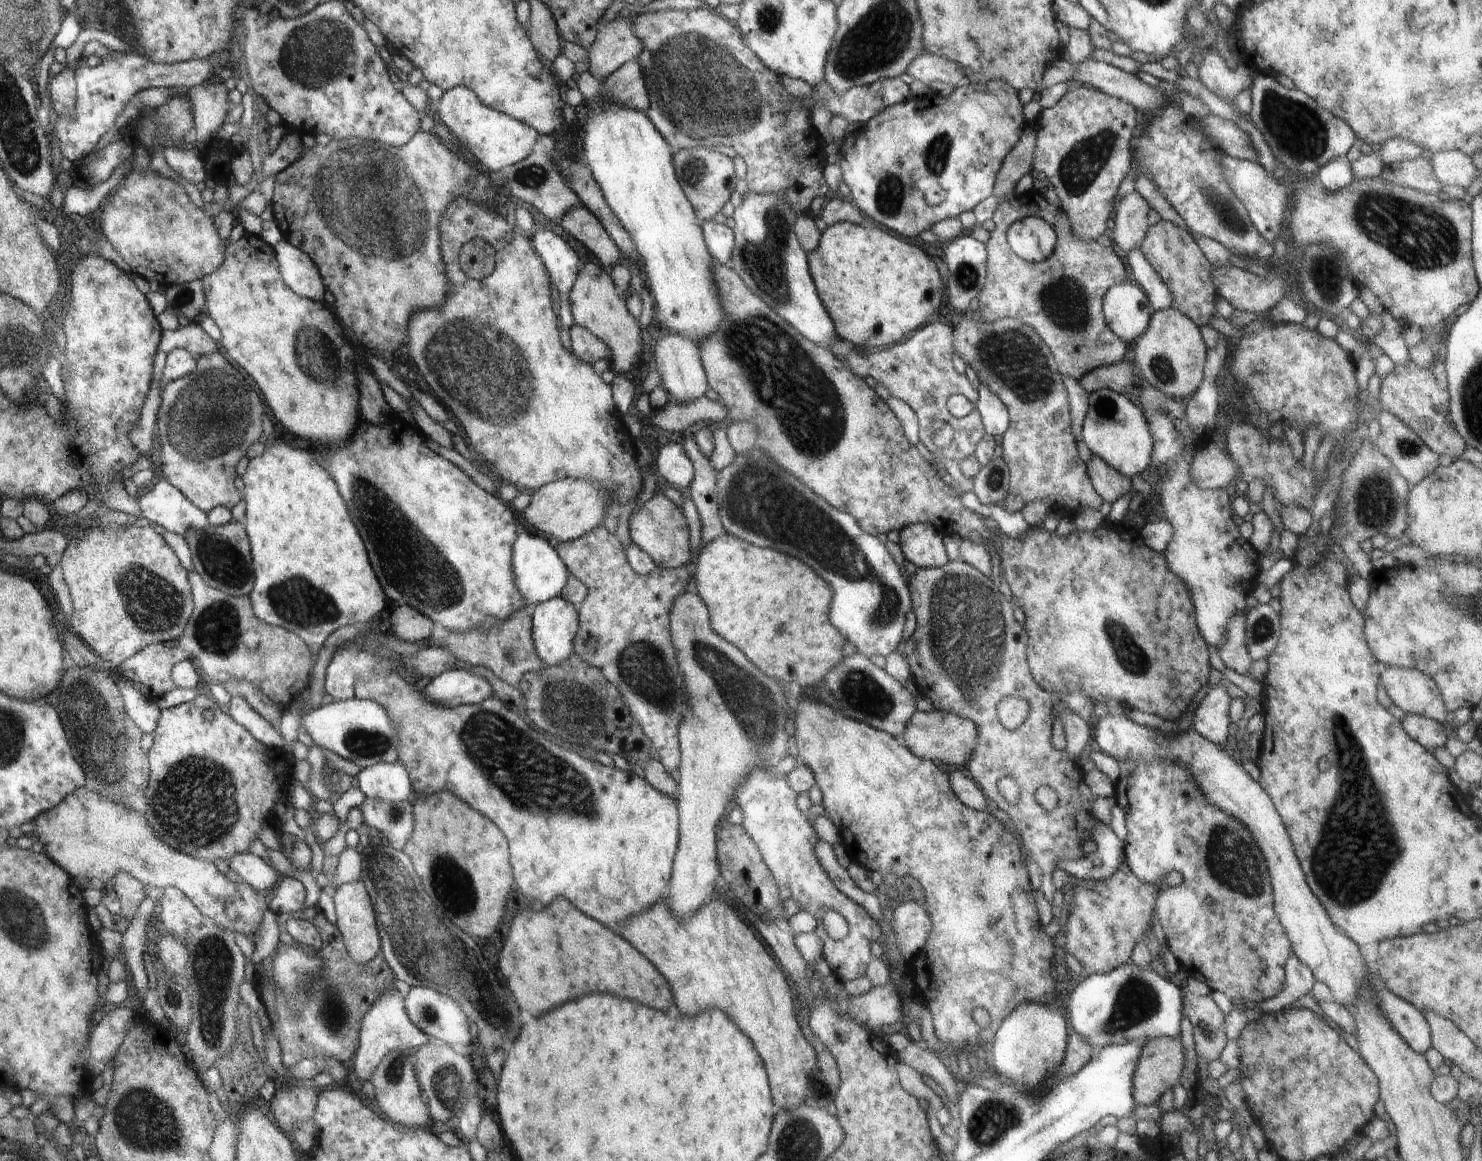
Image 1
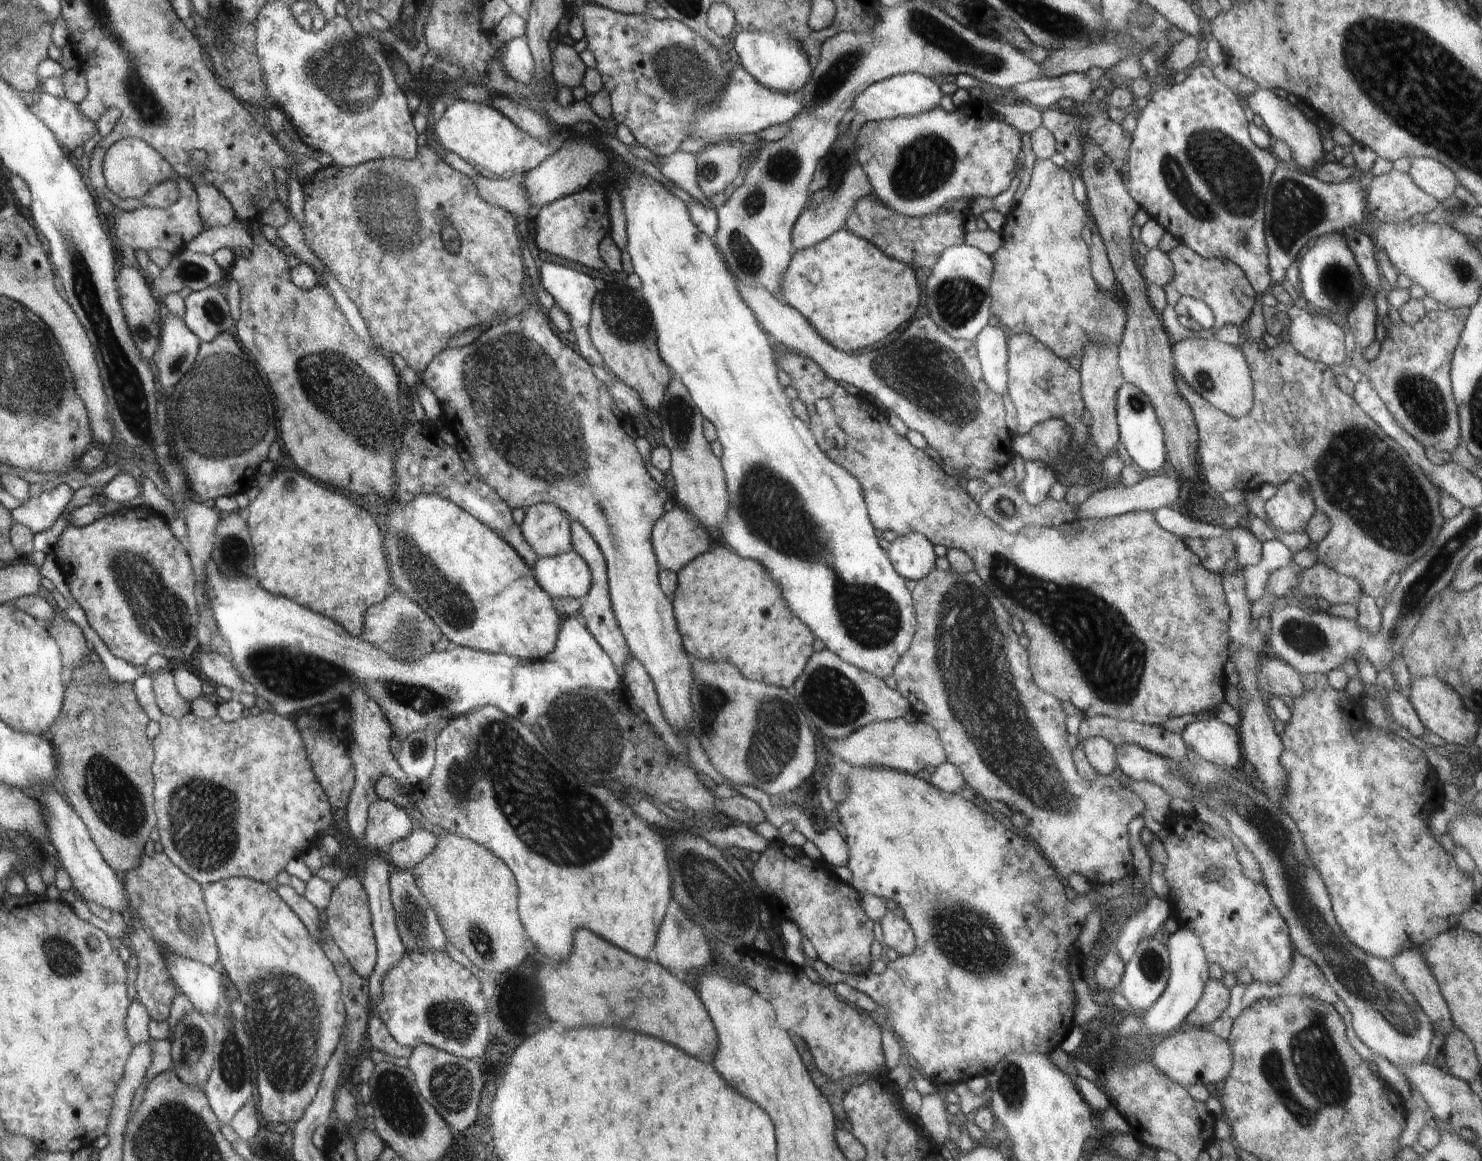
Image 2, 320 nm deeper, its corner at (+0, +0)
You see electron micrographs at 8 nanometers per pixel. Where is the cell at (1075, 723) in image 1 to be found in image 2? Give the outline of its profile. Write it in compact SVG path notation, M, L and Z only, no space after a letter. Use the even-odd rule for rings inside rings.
M1087 738L1083 742L1086 758L1101 777L1116 776L1117 750L1115 746L1105 738Z

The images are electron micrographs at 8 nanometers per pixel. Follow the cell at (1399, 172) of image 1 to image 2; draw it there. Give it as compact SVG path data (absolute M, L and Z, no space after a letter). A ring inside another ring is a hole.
M1396 169L1369 178L1369 181L1365 183L1365 190L1368 214L1372 210L1372 216L1376 216L1378 220L1385 223L1402 224L1402 220L1410 219L1414 214L1426 215L1432 212L1438 204L1433 196L1426 194L1416 186L1409 173L1403 173Z

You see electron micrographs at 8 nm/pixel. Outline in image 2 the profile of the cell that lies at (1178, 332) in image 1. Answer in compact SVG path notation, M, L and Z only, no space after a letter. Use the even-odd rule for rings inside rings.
M1195 334L1172 345L1176 376L1180 375L1190 388L1218 410L1230 416L1248 414L1254 404L1253 380L1250 365L1240 347Z

